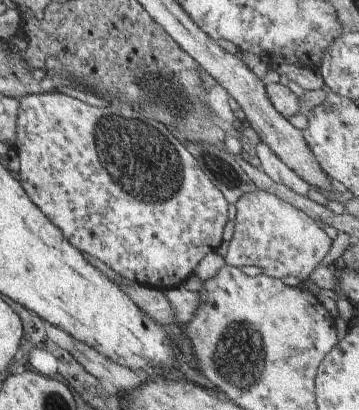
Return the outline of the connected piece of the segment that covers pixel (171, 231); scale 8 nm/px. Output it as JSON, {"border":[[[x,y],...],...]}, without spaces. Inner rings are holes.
{"border":[[[52,92],[47,94],[32,94],[21,97],[17,119],[16,152],[20,158],[21,184],[23,192],[35,202],[40,210],[47,215],[56,227],[63,231],[67,240],[81,252],[90,253],[106,263],[110,269],[123,276],[128,282],[138,282],[145,286],[164,288],[178,287],[194,273],[194,268],[205,255],[216,252],[222,240],[224,226],[228,223],[228,200],[224,194],[212,183],[211,179],[200,169],[196,158],[186,149],[186,146],[157,119],[136,113],[134,109],[122,109],[117,105],[107,105],[102,108],[88,105],[79,99]]]}

